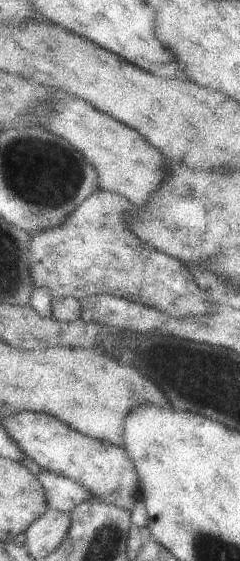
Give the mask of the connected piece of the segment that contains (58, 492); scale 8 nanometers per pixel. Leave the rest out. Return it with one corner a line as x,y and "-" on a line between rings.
41,469
37,475
47,490
48,508
63,513
71,513
81,502
92,498
92,492
62,474

